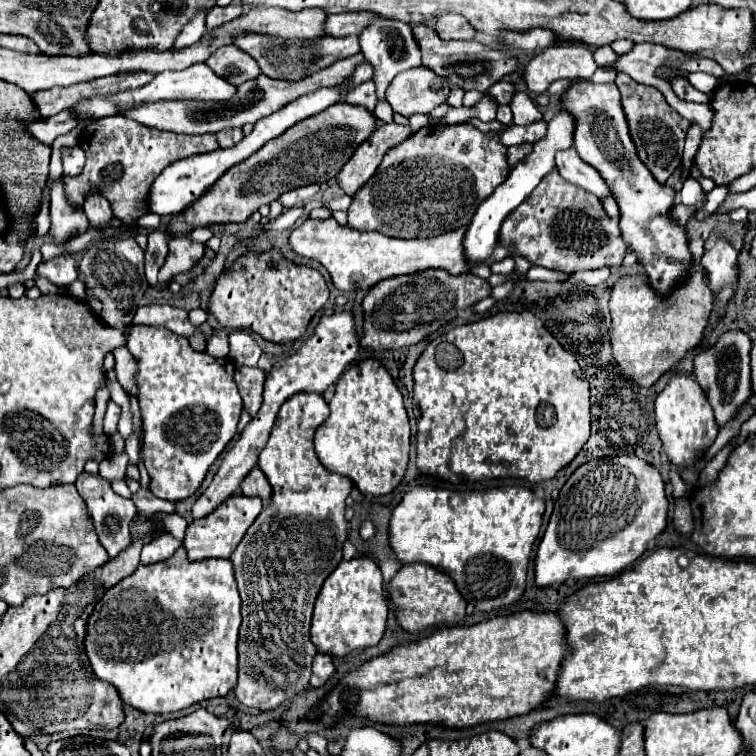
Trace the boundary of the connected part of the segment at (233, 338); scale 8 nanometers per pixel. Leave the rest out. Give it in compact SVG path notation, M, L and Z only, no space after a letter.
M231 332L229 334L229 358L235 362L235 366L257 366L257 360L261 356L261 348L255 344L255 340L247 332Z

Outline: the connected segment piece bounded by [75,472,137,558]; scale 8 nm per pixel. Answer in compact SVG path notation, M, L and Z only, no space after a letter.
M83 472L77 482L75 482L81 498L85 500L87 508L89 508L89 514L93 518L93 524L95 524L95 530L97 530L97 536L99 536L99 542L105 546L107 554L111 558L115 558L119 552L123 552L127 546L131 546L131 536L129 536L129 522L133 520L133 516L137 514L135 510L135 504L133 500L125 500L121 498L119 494L113 492L111 488L111 482L101 478L99 474L89 474L89 472Z

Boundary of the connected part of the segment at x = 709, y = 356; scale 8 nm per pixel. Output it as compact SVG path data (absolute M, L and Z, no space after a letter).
M727 330L717 338L715 344L695 354L695 378L707 394L719 426L725 426L737 414L737 408L753 392L749 350L751 350L751 338L743 330Z

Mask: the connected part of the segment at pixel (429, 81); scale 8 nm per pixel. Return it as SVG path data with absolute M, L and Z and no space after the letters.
M425 66L397 74L387 88L387 102L393 112L403 116L429 114L433 108L447 102L451 86L447 78L437 76Z

